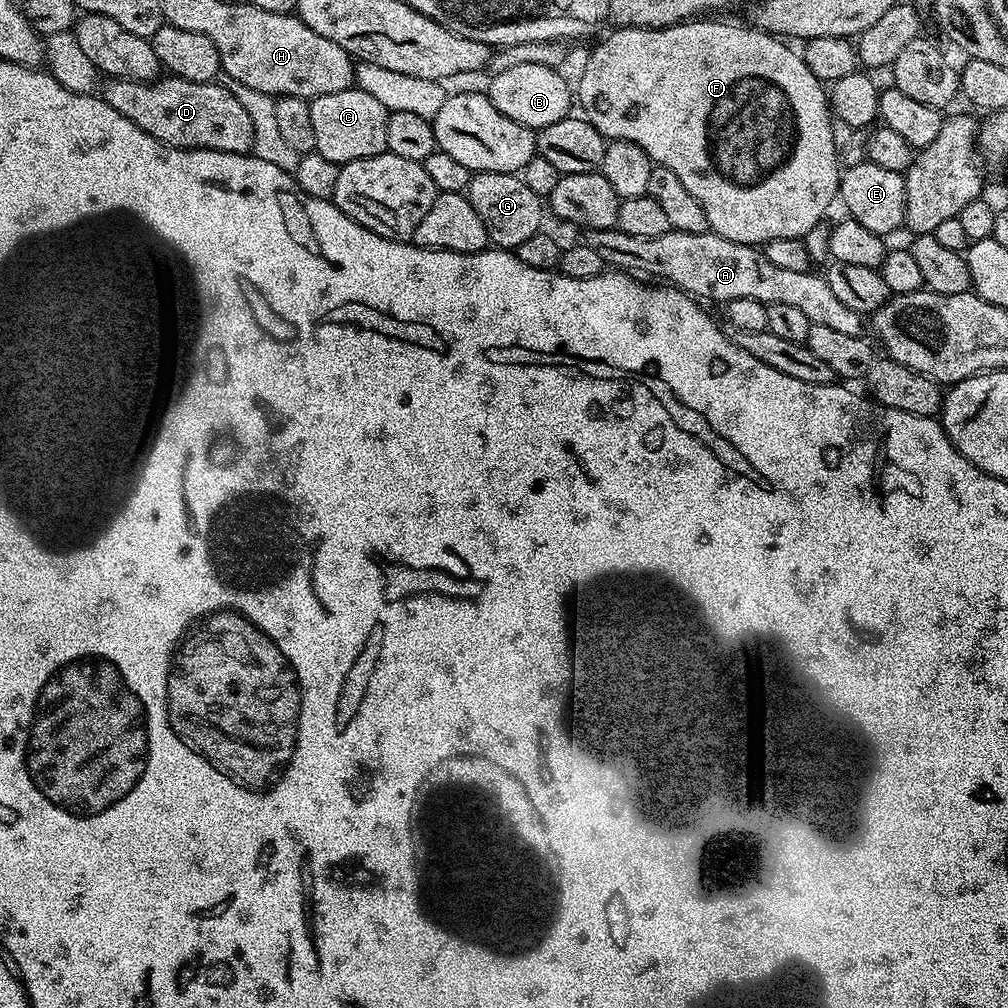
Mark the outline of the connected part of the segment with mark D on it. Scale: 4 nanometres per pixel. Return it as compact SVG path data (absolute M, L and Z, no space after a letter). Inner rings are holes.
M171 74L165 75L163 78L157 78L149 83L129 79L109 79L109 83L105 86L104 92L102 88L102 98L110 106L114 106L114 110L118 110L118 114L122 114L126 118L130 118L130 122L134 122L134 126L138 126L142 130L146 130L146 134L150 134L158 142L169 144L171 148L209 148L210 150L222 150L230 154L242 154L243 152L251 153L254 146L254 126L250 123L250 114L246 114L246 106L242 106L242 102L238 102L238 98L234 98L234 94L230 94L227 86L220 82L210 84L195 84L194 82L186 82L182 78Z

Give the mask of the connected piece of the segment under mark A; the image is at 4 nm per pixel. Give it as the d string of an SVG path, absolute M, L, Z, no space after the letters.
M607 228L597 232L589 231L586 236L586 243L598 254L602 254L605 265L616 270L623 270L629 274L641 274L645 272L648 276L657 276L657 281L667 282L671 287L679 288L681 292L687 292L689 296L697 301L720 300L727 302L734 298L754 298L758 302L769 305L774 302L787 302L797 310L802 310L806 318L810 318L812 324L831 326L842 334L861 335L866 328L866 320L863 315L850 306L845 306L832 291L824 280L823 275L815 276L812 270L799 272L798 270L781 270L779 266L774 266L774 262L768 261L763 251L759 247L751 244L739 244L730 242L730 238L722 238L714 231L706 231L702 234L686 234L675 230L666 234L658 234L658 238L637 238L634 234L626 234L619 228Z

